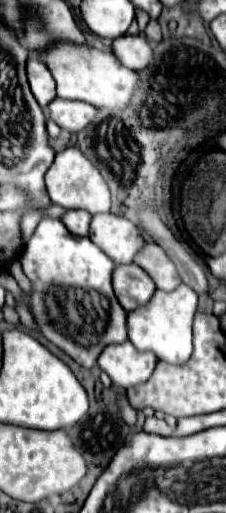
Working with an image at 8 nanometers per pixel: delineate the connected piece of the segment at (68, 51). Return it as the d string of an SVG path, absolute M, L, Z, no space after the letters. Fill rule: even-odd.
M58 42L50 46L46 52L42 52L42 60L46 62L56 80L58 98L92 102L92 106L96 108L124 110L126 106L130 106L130 98L134 98L134 90L138 88L140 82L140 74L136 70L126 70L126 66L122 66L114 58L114 54L96 50L92 46Z

